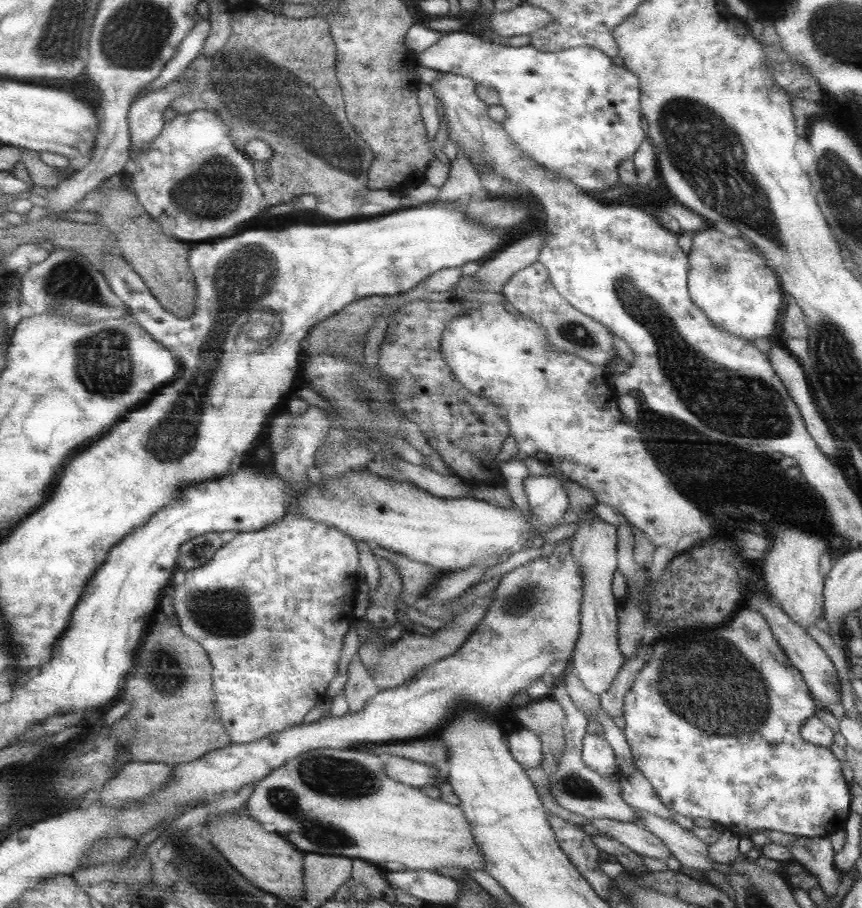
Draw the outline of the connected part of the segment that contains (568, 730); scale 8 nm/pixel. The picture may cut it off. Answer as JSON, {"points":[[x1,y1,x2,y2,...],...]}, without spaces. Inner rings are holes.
{"points":[[554,668,552,673,552,685,550,696,554,698,563,709,567,719,562,731,564,732,564,749,560,754,555,772,549,775,549,790,553,801,562,809,569,812,580,814,586,819,608,818,617,822,638,823,637,811,623,800,622,788,619,779,607,780,594,770,591,770,581,756,582,738,585,736,586,716,577,710,573,701,569,698,564,687,564,668]]}

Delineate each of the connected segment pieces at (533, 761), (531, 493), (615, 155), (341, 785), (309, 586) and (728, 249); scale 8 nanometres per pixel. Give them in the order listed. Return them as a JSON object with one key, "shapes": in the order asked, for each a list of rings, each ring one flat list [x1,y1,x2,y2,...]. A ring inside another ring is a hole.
{"shapes":[[[519,726,516,731,506,737,506,741,511,756,524,771,541,764,543,758,541,740,533,731]],[[554,469,546,476,529,475,523,479,523,488,529,505,529,512,545,528,563,523,563,513,567,510,567,492,562,480,568,476]],[[443,32,439,42,417,53,415,62,433,71,457,74,471,78,479,85,493,88,499,97,499,106,505,110,501,127,512,145,532,158,557,182,571,182,577,190,597,197,597,192,619,184,616,166,619,161,631,158,645,140,641,128,639,79,624,67,612,64,611,57,595,48,579,46,560,52,542,52,527,46,504,46,491,43,485,37,476,38,469,33]],[[319,748,302,752,254,783,246,801,249,816,272,833,284,836,297,850,322,855,363,858,372,863,399,862,407,870,466,868,482,870,484,856,475,844,471,825,457,806,426,796,384,773,383,758,367,751]],[[287,511,283,518,277,522,271,522,259,532,237,532,237,536,229,542,225,542,206,566,191,570,175,581,175,588,169,589,173,598,175,613,180,617,182,629,185,634,199,641,207,649,211,667,213,668,213,689,217,711,221,715,223,726,230,735,231,743,246,743,257,741,269,733,279,732,290,726,302,722,303,717,313,708,315,702,327,698,325,690,329,682,337,676,337,663,343,646,343,636,349,625,356,618,352,613,354,604,354,591,357,584,358,553,355,542,333,526,325,526,325,523,311,522,307,518,301,518,295,511]],[[706,229,691,236,688,256,687,290,692,303,703,311,715,327,753,343,755,338,771,338,777,330,777,318,781,308,780,282,768,266,763,255,748,248,742,237,727,237,717,230]]]}

